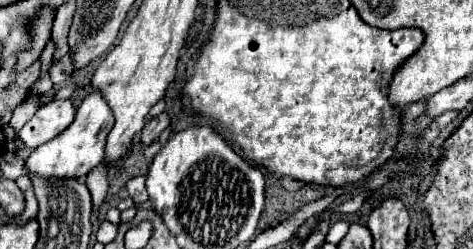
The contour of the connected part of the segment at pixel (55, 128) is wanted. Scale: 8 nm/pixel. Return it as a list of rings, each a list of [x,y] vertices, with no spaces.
[[[50,101],[36,111],[36,115],[22,127],[18,137],[28,149],[36,149],[38,145],[60,135],[74,121],[74,115],[76,109],[72,101]]]

